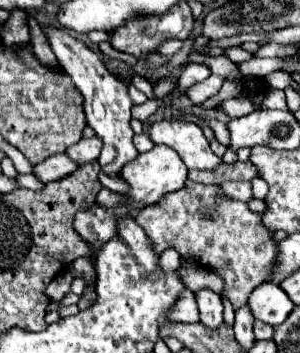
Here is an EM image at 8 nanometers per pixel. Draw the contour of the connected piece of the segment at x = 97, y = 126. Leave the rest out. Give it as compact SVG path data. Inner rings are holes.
M47 26L45 36L47 36L51 50L57 56L57 62L61 64L61 68L65 68L71 74L75 86L83 94L87 124L95 130L95 136L99 136L103 140L103 150L101 150L101 156L97 160L101 166L101 172L111 176L111 178L119 178L123 166L139 156L137 148L133 146L133 130L129 124L133 104L131 104L131 98L127 94L127 86L107 70L107 66L101 62L97 52L93 52L81 40L73 38L65 28Z

